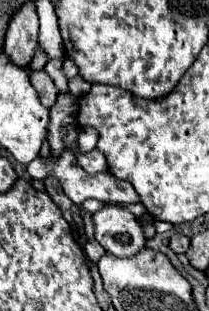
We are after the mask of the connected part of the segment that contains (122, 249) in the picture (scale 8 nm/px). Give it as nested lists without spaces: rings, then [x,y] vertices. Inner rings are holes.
[[[105,204],[93,216],[95,240],[113,256],[133,256],[145,246],[145,234],[137,218],[117,206]]]

